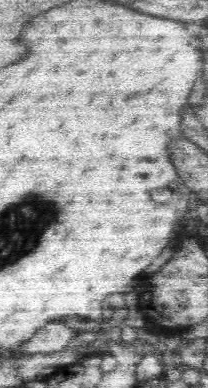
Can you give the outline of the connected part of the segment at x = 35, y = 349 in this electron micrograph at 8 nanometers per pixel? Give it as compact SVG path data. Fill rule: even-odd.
M50 322L20 348L20 354L59 353L68 348L69 340L74 335L73 330L63 322Z

